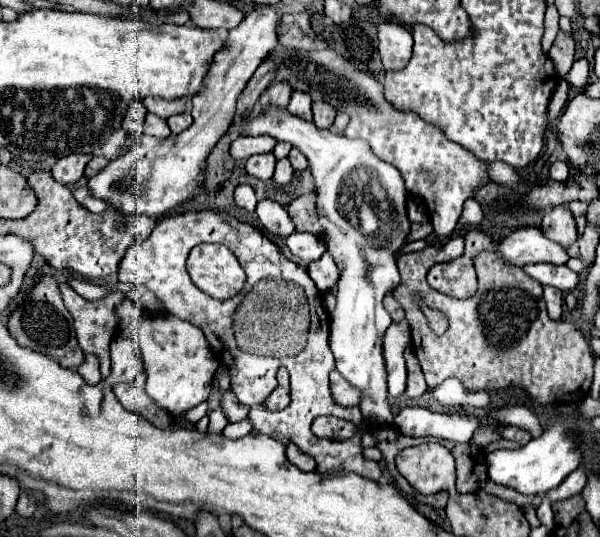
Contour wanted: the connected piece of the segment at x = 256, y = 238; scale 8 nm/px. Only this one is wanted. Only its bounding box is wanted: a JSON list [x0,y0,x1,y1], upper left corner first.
[119,210,381,482]

